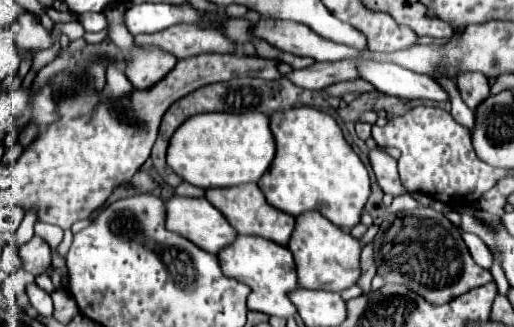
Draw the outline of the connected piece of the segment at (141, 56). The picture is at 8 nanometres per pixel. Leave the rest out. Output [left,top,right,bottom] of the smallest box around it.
[125,47,177,91]

